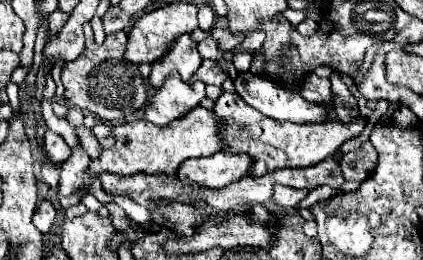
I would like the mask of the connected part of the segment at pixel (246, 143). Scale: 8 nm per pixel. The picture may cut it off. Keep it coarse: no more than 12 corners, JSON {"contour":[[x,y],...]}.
{"contour":[[222,92],[226,152],[256,160],[252,176],[306,168],[368,124],[358,116],[278,122]]}

